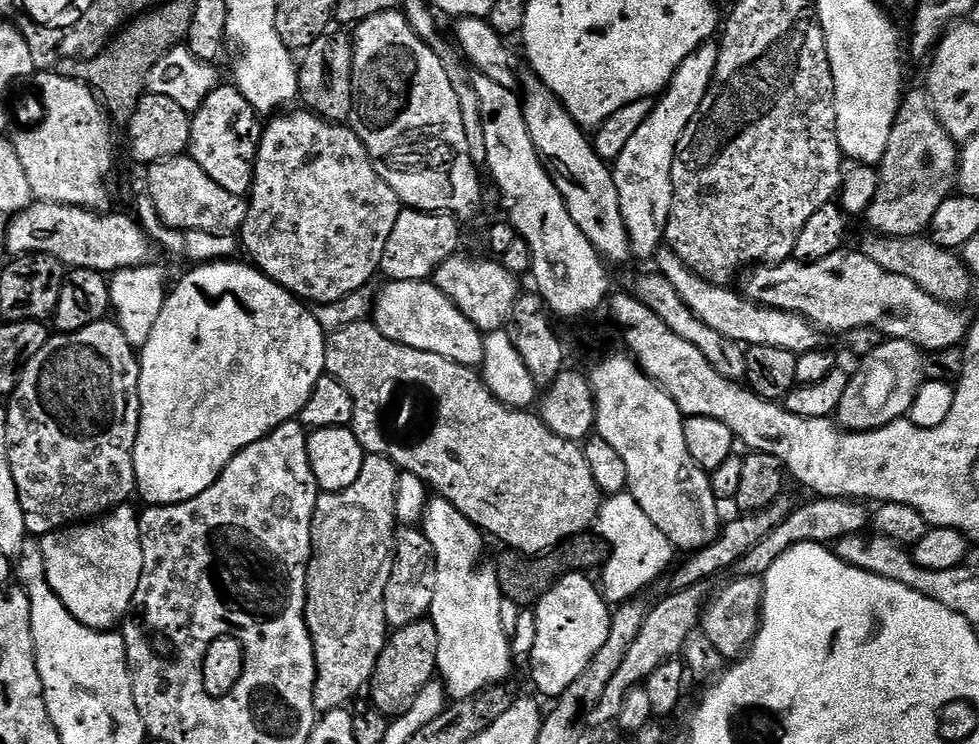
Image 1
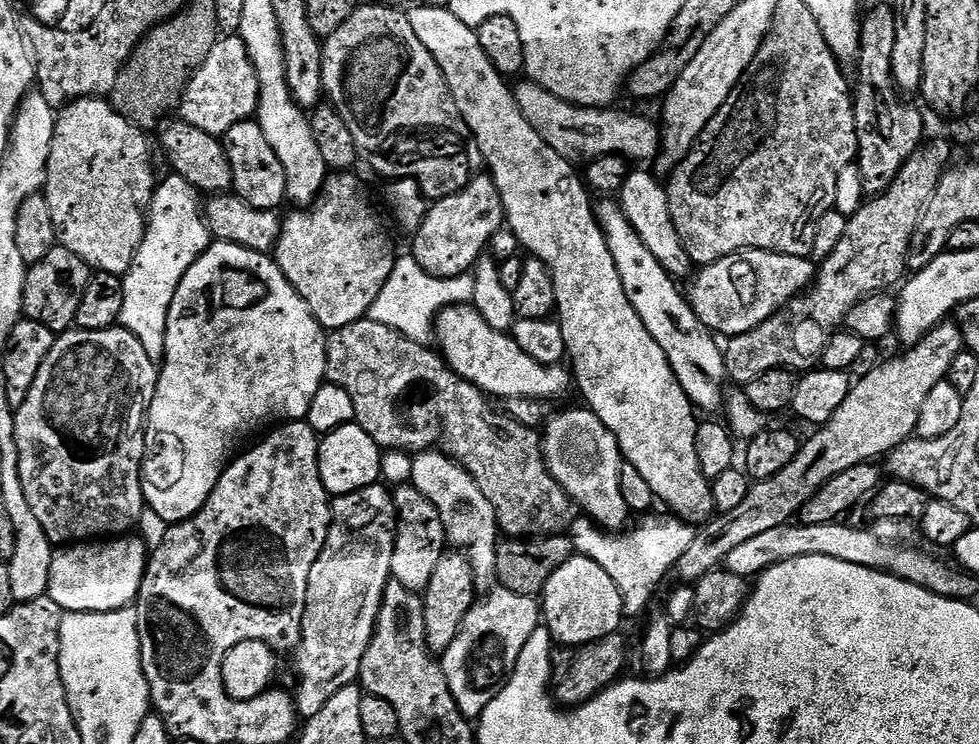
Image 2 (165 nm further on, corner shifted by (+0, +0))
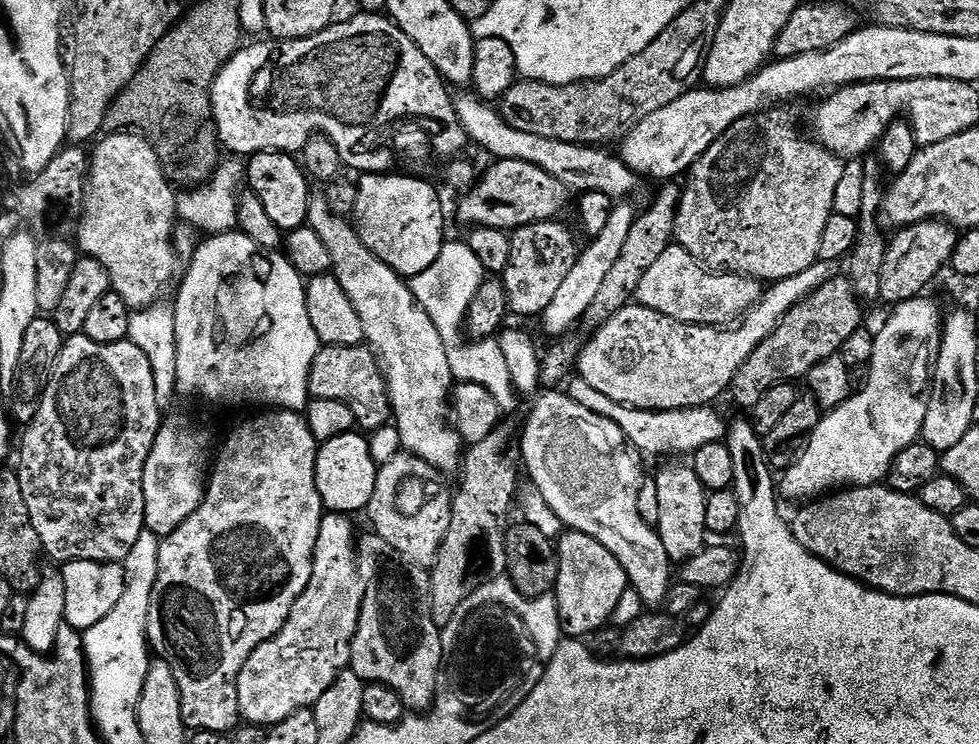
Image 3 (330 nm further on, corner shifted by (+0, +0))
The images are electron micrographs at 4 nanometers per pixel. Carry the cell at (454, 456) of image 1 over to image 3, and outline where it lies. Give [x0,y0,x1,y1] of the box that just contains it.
[308,346,392,429]

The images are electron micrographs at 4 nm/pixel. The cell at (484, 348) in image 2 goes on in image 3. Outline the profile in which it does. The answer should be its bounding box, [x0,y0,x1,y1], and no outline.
[566,378,726,457]

